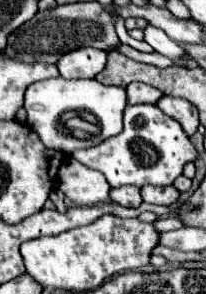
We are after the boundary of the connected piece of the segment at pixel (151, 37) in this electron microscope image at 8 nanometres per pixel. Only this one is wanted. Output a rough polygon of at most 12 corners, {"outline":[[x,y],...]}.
{"outline":[[154,26],[146,28],[146,42],[176,66],[184,66],[186,52]]}

